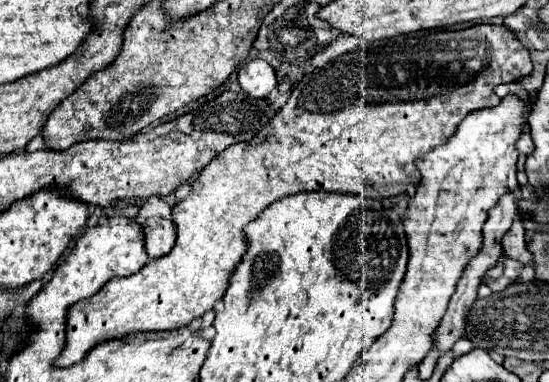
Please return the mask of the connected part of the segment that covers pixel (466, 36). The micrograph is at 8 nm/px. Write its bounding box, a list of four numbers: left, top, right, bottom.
[53,25,533,365]

